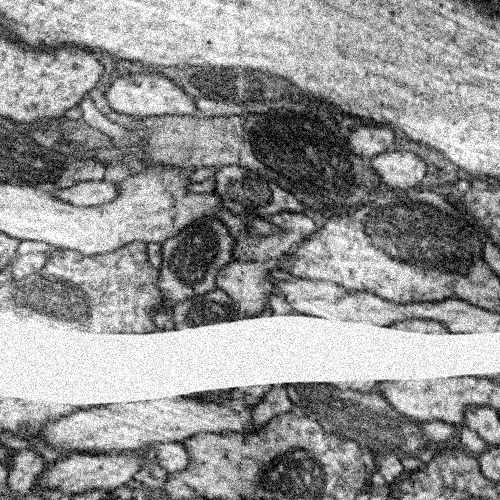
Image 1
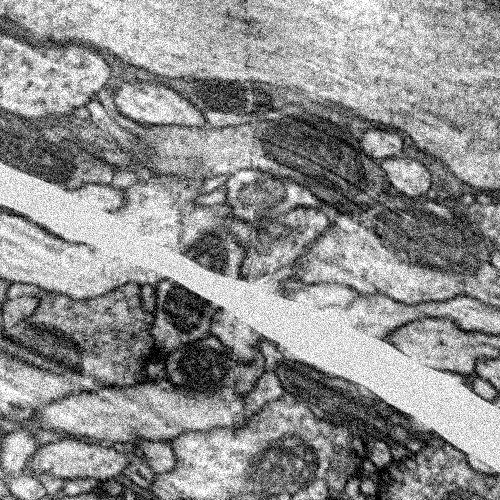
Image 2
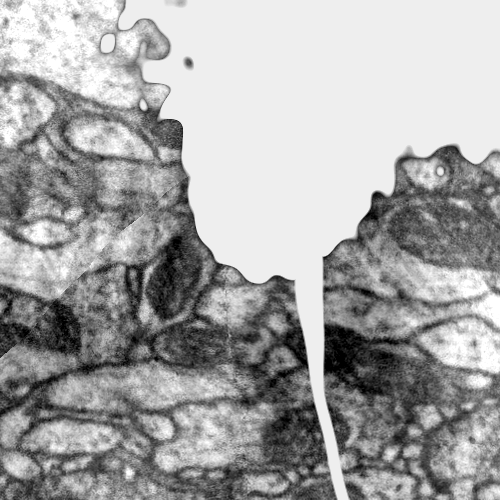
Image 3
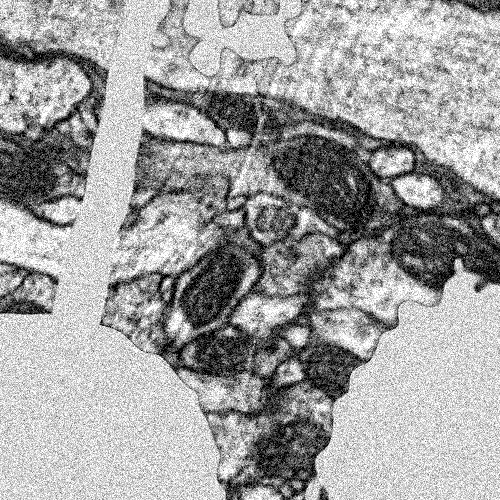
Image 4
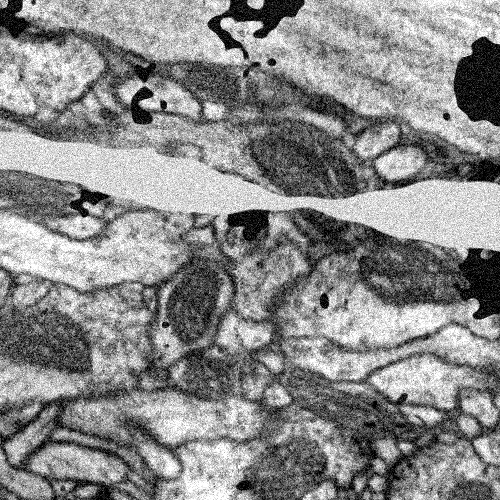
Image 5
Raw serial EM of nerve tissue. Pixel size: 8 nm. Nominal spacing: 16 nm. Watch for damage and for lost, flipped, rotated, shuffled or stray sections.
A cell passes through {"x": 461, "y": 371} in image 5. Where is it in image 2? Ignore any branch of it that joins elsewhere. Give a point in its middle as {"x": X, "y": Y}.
{"x": 433, "y": 344}

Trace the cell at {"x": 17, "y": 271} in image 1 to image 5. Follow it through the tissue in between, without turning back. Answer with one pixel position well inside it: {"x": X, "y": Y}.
{"x": 24, "y": 295}

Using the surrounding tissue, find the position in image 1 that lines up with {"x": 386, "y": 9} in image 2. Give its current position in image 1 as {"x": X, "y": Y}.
{"x": 377, "y": 2}

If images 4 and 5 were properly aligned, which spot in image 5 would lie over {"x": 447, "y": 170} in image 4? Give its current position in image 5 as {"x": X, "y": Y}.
{"x": 432, "y": 136}

